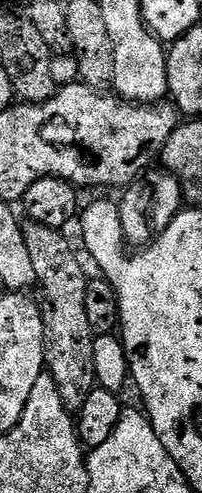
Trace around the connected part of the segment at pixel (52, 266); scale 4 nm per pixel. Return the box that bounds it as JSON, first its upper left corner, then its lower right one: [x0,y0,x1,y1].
[22,221,97,413]

